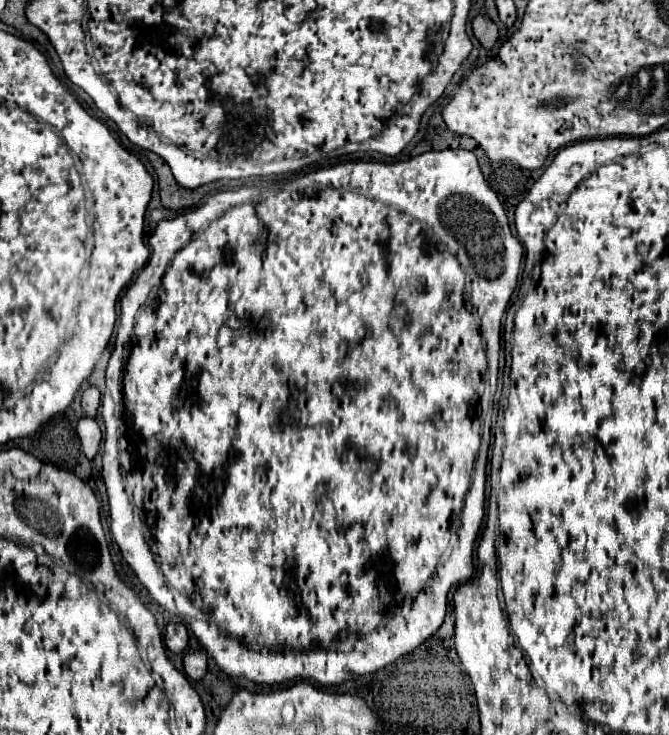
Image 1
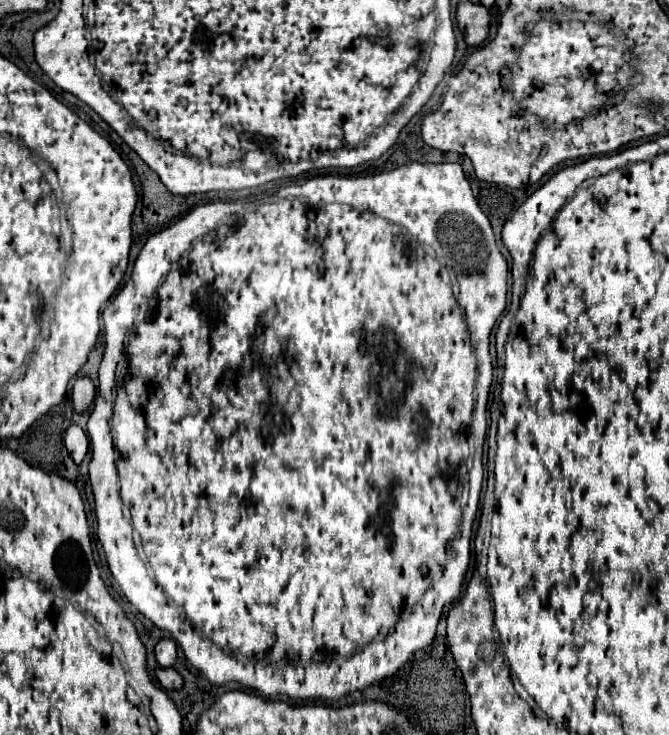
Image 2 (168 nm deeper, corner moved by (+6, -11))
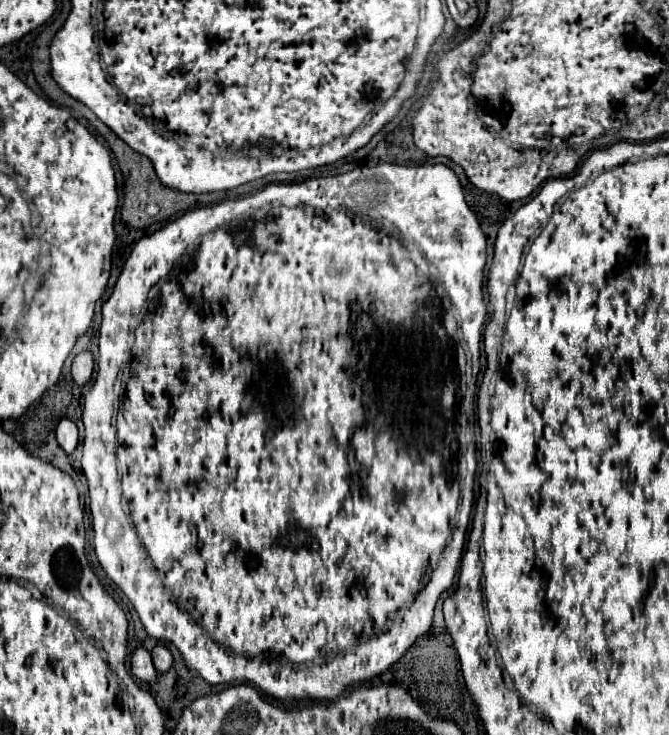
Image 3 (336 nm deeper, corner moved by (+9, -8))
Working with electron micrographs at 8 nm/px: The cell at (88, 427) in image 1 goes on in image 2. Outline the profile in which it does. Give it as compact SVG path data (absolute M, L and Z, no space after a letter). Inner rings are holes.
M73 424L73 426L67 428L67 432L65 432L65 448L71 454L71 458L73 458L75 464L81 464L81 460L89 452L87 434L77 424Z

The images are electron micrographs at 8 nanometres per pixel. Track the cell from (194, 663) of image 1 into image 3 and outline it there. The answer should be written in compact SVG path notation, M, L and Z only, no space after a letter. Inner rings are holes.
M138 647L134 651L132 661L130 661L130 671L134 677L138 677L140 681L146 681L146 683L154 683L160 677L160 673L154 669L150 653L144 647Z

